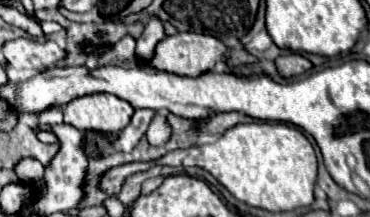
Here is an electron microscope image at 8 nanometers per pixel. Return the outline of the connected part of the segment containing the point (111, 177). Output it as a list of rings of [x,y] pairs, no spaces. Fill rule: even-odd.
[[[146,161],[146,163],[124,163],[124,165],[118,165],[118,167],[112,167],[100,177],[100,189],[106,195],[116,195],[126,177],[130,177],[130,175],[134,175],[138,171],[146,171],[150,167],[152,167],[152,161]]]

